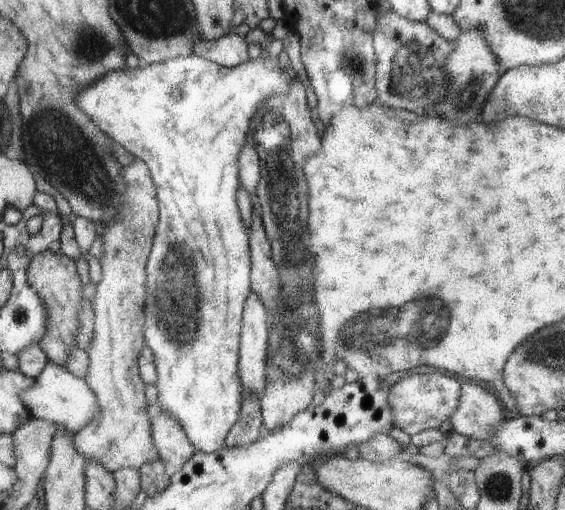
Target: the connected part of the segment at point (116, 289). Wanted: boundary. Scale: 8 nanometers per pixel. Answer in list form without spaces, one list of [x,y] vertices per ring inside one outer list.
[[[138,158],[138,160],[134,160],[134,164],[132,166],[128,166],[126,168],[126,172],[124,172],[124,178],[126,178],[126,186],[128,186],[128,206],[126,208],[122,208],[118,214],[116,214],[116,218],[108,224],[108,230],[104,232],[104,230],[100,230],[99,235],[102,237],[104,241],[104,258],[102,258],[102,280],[96,284],[96,298],[92,300],[93,309],[95,311],[95,331],[94,338],[92,338],[92,342],[88,346],[88,354],[90,355],[90,372],[88,372],[88,376],[86,378],[86,382],[90,384],[90,388],[94,390],[94,394],[96,394],[96,398],[100,400],[100,404],[98,404],[98,408],[100,408],[100,412],[96,414],[96,418],[94,420],[90,420],[90,424],[86,424],[84,426],[84,430],[80,430],[77,435],[75,435],[76,440],[76,448],[80,450],[80,452],[84,452],[84,456],[88,458],[91,462],[100,462],[100,464],[104,464],[106,468],[108,468],[109,472],[116,472],[118,470],[122,470],[125,468],[137,468],[140,470],[144,464],[151,463],[155,466],[157,470],[158,464],[161,461],[160,459],[160,448],[159,445],[156,444],[155,440],[155,430],[152,426],[153,418],[150,417],[149,414],[149,403],[148,398],[146,398],[146,383],[144,382],[143,376],[141,375],[140,368],[140,356],[143,355],[143,352],[147,348],[147,322],[148,322],[148,284],[149,281],[149,272],[148,265],[149,260],[152,256],[152,248],[154,248],[154,236],[157,237],[156,232],[158,232],[158,224],[160,224],[160,203],[158,202],[159,192],[156,190],[156,184],[154,184],[154,180],[152,180],[152,172],[150,172],[150,168],[148,168],[148,164],[146,164],[146,160],[144,158]]]

